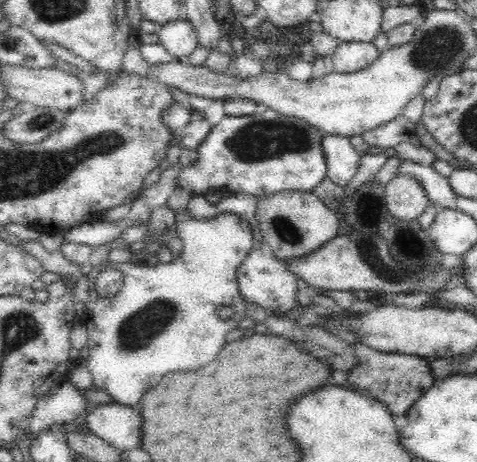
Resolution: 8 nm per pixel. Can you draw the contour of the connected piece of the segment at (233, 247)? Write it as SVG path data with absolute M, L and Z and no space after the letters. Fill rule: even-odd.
M186 207L175 211L174 225L176 236L182 240L183 252L171 264L160 263L149 268L133 266L129 262L107 261L93 267L87 276L88 299L83 322L89 329L89 356L84 362L91 373L93 386L105 390L111 401L118 404L136 408L147 389L153 388L167 372L191 370L215 360L225 344L227 333L239 326L247 314L247 302L240 295L235 276L252 248L253 233L247 220L231 213L195 218ZM109 270L123 274L123 285L115 295L99 296L95 291L95 279L100 272ZM223 306L233 309L231 318L223 319L217 315L217 310Z

